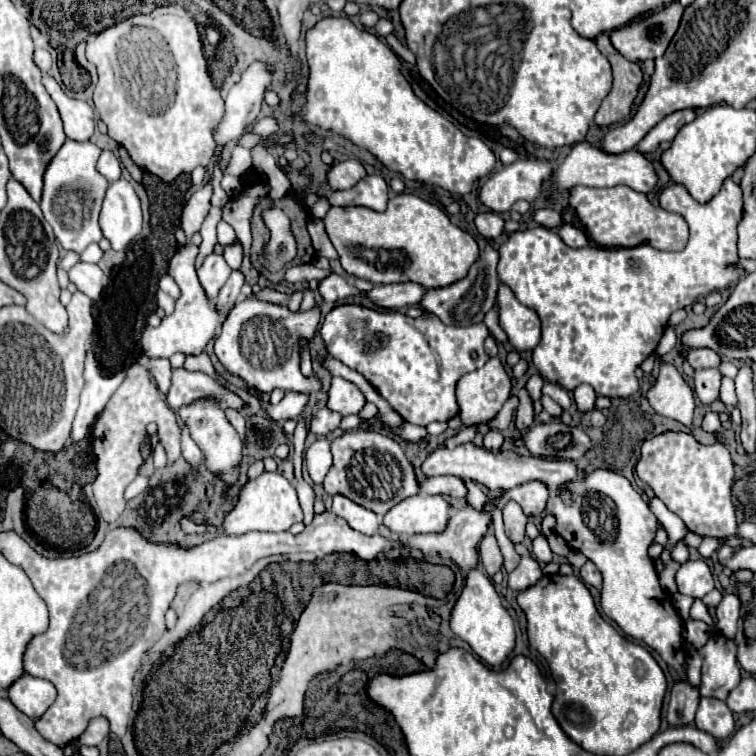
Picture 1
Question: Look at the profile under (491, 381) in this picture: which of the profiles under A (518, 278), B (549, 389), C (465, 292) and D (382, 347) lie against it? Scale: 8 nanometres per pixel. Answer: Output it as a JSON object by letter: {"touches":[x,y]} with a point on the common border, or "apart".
{"A":"apart","B":"apart","C":"apart","D":{"touches":[459,379]}}

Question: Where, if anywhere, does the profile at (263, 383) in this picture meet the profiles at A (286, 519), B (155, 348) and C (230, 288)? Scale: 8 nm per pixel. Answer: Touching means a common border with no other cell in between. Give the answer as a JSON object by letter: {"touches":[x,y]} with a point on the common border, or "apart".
{"A":"apart","B":{"touches":[219,328]},"C":{"touches":[231,308]}}

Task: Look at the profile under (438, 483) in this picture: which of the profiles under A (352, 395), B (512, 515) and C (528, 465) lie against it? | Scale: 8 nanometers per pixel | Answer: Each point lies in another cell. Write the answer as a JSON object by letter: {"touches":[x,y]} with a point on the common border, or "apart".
{"A":"apart","B":"apart","C":{"touches":[445,474]}}

